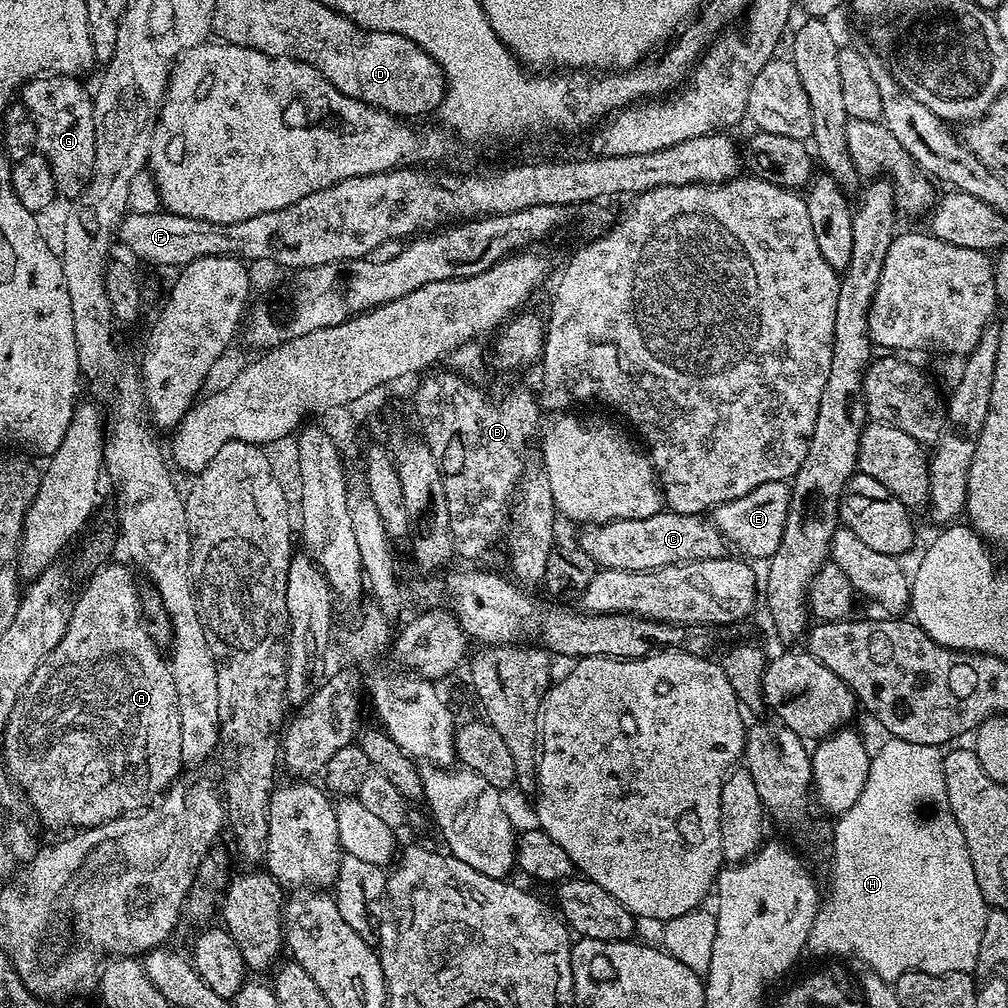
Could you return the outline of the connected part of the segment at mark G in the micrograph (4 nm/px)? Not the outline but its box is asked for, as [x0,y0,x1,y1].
[22,74,94,198]

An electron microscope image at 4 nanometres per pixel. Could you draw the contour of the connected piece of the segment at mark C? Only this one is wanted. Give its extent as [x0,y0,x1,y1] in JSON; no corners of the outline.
[584,510,725,574]

